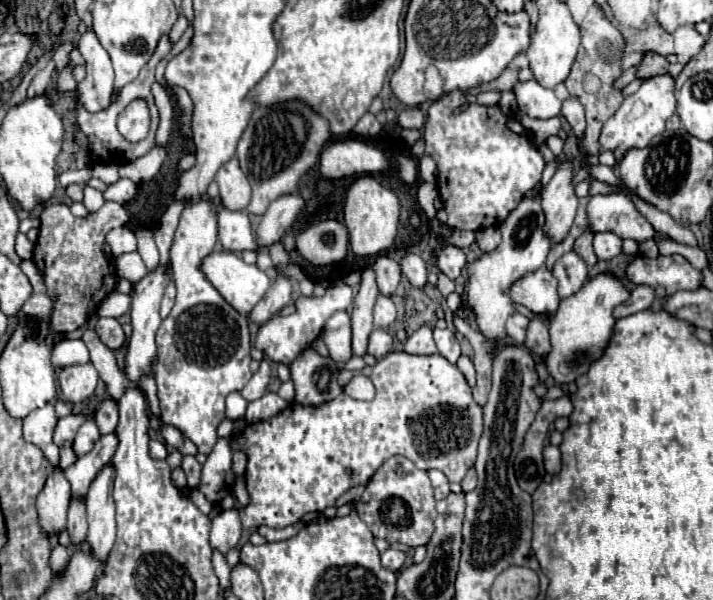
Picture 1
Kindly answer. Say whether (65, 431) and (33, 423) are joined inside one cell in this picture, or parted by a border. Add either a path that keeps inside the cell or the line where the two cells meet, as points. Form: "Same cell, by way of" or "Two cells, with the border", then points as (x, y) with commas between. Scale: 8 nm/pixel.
Two cells, with the border (58, 418), (57, 426), (54, 430), (53, 441), (54, 444), (57, 445), (58, 448), (60, 448)

